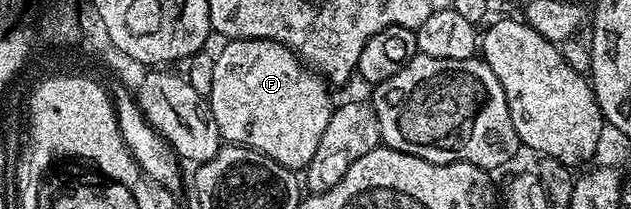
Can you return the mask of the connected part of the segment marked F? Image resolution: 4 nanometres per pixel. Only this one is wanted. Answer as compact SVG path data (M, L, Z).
M226 40L223 43L222 53L219 51L214 58L212 66L212 90L208 97L209 115L216 122L218 133L222 135L223 141L232 144L242 144L246 148L255 148L266 156L270 156L276 162L291 170L305 169L312 162L312 154L316 154L316 146L320 146L320 138L324 138L324 130L328 130L330 116L334 112L335 105L330 104L330 92L327 81L323 80L313 68L305 65L299 60L298 55L288 46L284 46L275 40Z

